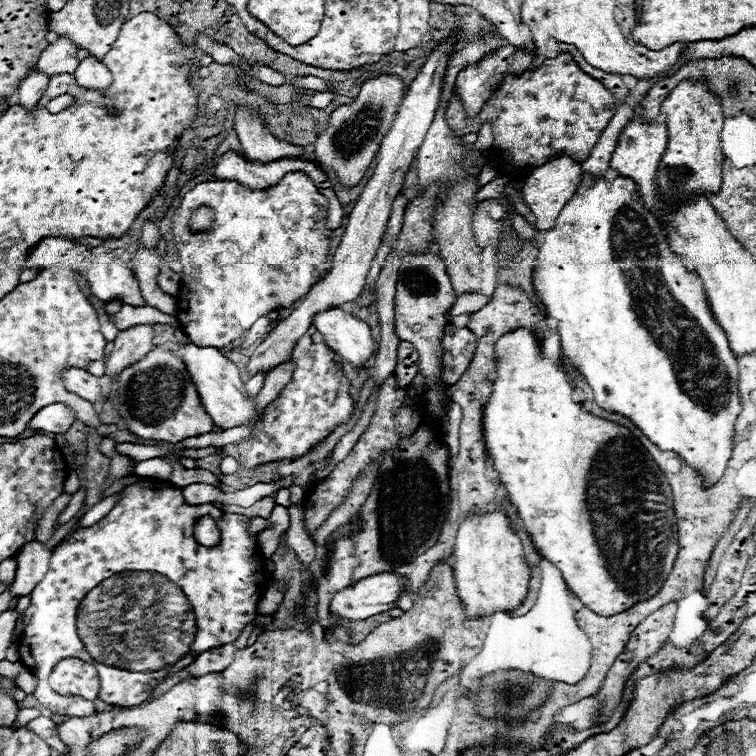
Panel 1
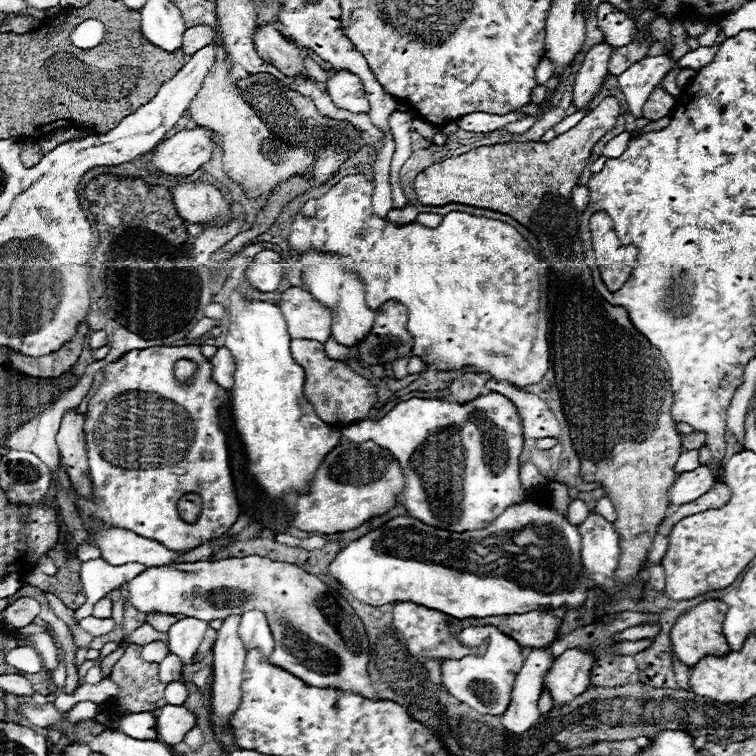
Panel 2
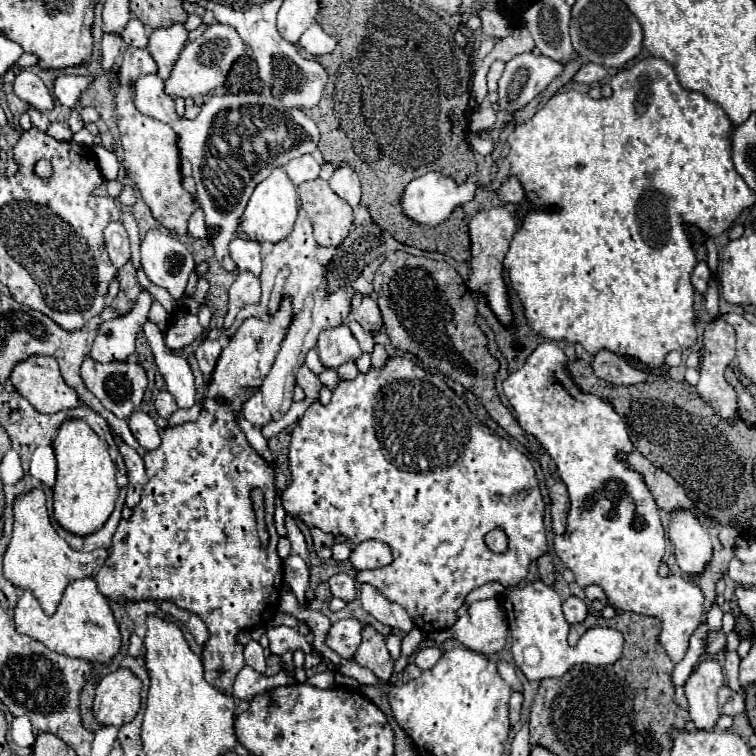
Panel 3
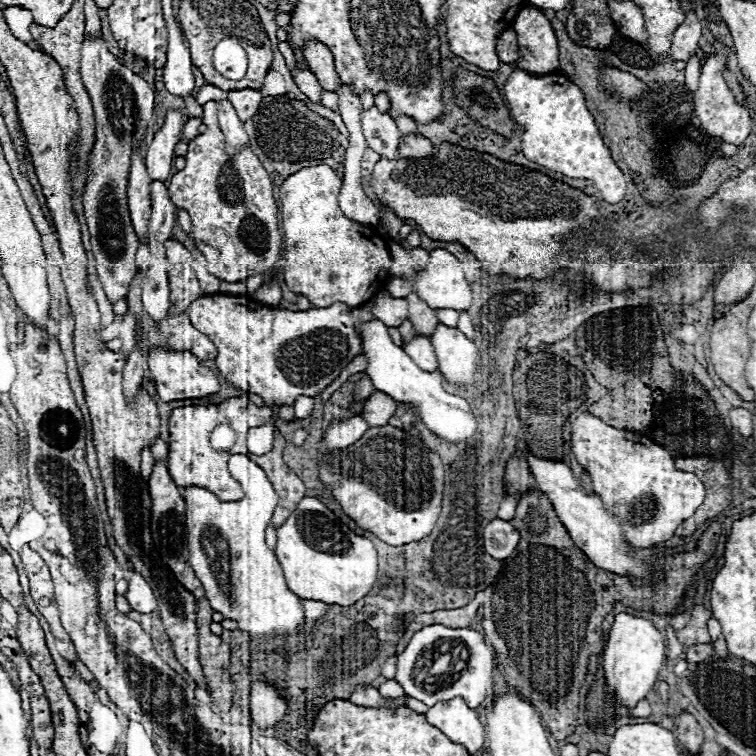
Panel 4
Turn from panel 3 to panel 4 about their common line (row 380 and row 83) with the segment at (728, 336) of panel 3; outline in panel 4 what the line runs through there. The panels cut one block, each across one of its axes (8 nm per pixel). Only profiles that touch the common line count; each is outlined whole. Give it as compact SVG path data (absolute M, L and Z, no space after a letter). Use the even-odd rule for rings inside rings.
M714 44L714 52L708 56L706 64L700 70L700 84L698 84L698 90L694 92L694 110L696 110L696 116L700 118L704 130L710 136L716 136L722 142L740 146L752 130L750 128L750 110L736 102L732 90L724 82L724 78L722 78L724 66L726 66L726 52L720 50L720 44Z

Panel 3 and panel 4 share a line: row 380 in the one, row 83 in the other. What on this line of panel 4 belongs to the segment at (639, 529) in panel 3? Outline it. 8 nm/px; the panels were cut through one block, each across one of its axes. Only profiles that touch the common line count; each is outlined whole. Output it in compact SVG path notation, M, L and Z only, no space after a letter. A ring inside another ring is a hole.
M516 68L506 84L504 96L514 122L524 128L522 152L530 162L570 178L590 180L604 202L618 204L626 194L626 176L614 162L610 148L604 144L594 116L586 108L582 90L572 84L560 70L548 74L530 74Z

